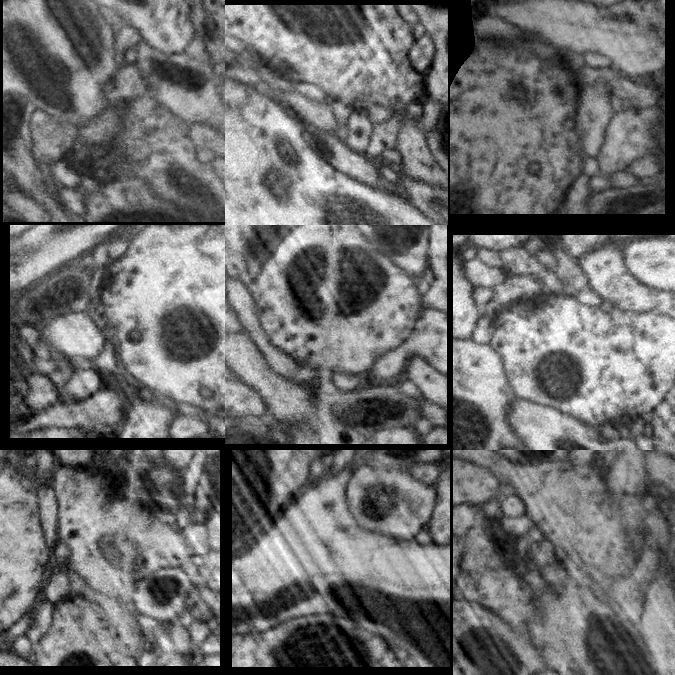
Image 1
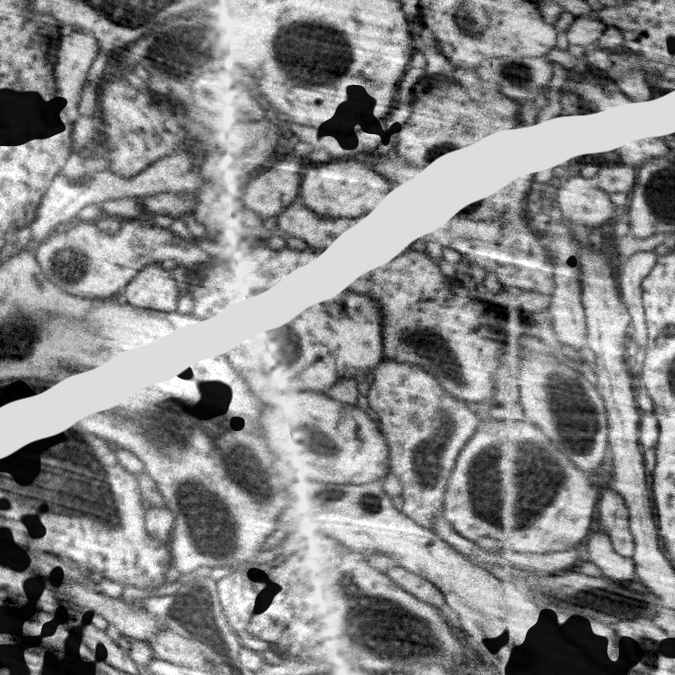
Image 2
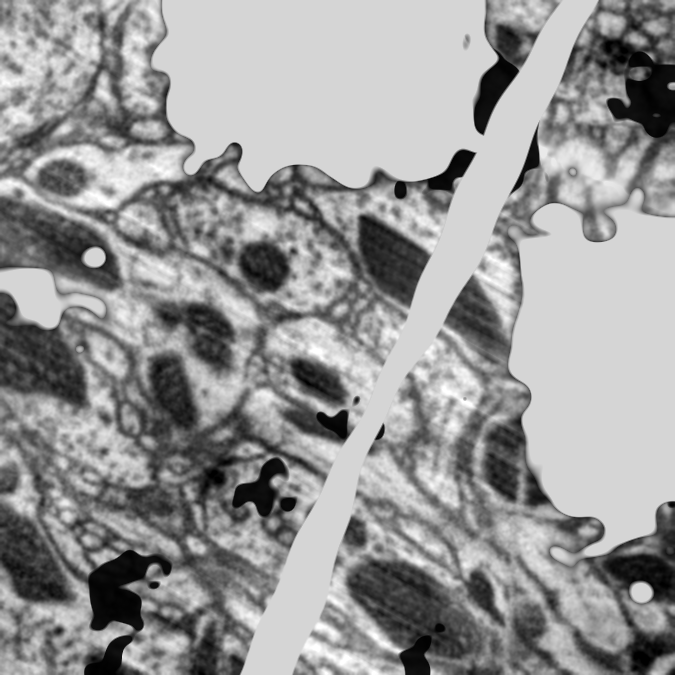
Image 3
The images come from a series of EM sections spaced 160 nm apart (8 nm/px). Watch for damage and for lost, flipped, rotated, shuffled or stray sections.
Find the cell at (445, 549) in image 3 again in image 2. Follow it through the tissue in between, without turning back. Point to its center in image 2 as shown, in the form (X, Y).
(415, 584)

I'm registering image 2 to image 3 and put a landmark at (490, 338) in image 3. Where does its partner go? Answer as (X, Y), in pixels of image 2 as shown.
(470, 384)

